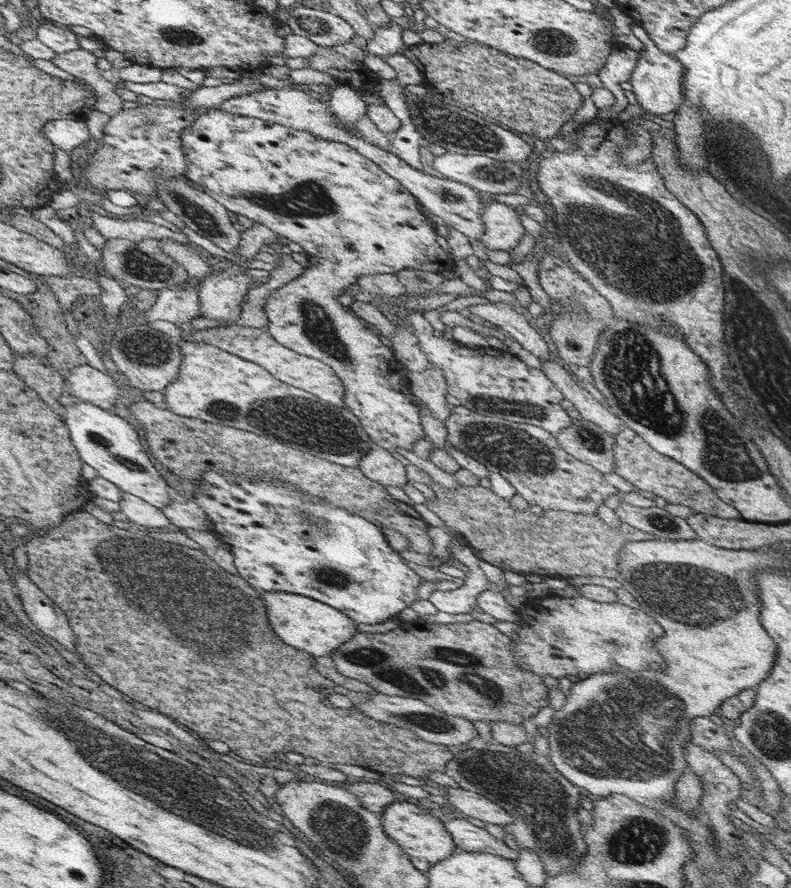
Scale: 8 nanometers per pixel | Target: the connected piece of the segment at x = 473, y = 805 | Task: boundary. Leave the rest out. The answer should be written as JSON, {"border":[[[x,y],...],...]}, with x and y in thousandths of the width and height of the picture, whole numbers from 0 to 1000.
{"border":[[[579,886],[564,890],[564,899],[571,905],[571,912],[579,912],[589,919],[604,922],[612,927],[642,930],[649,926],[646,918],[612,895],[587,890]]]}

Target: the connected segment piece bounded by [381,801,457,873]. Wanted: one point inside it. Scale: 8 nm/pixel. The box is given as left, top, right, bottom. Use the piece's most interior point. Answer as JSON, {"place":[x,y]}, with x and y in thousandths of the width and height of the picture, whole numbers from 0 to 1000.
{"place":[535,943]}

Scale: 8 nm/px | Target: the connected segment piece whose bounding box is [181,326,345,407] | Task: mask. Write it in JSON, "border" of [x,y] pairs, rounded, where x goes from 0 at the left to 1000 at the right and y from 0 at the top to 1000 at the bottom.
{"border":[[[260,369],[258,372],[245,372],[245,374],[233,373],[229,378],[233,386],[262,386],[274,391],[281,395],[290,396],[295,401],[314,405],[315,408],[331,412],[339,420],[350,428],[369,434],[379,439],[402,446],[406,450],[425,458],[436,458],[436,437],[427,423],[420,418],[417,412],[405,405],[375,399],[355,390],[349,381],[344,381],[336,370],[311,369],[298,376],[291,376],[288,369]]]}

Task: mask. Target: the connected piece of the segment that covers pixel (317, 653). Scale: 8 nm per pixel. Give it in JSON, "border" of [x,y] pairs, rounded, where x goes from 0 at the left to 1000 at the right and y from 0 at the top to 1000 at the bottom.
{"border":[[[330,667],[330,673],[335,678],[341,705],[346,707],[354,722],[389,734],[403,744],[412,745],[425,730],[439,724],[453,711],[451,702],[405,676],[367,667]]]}

